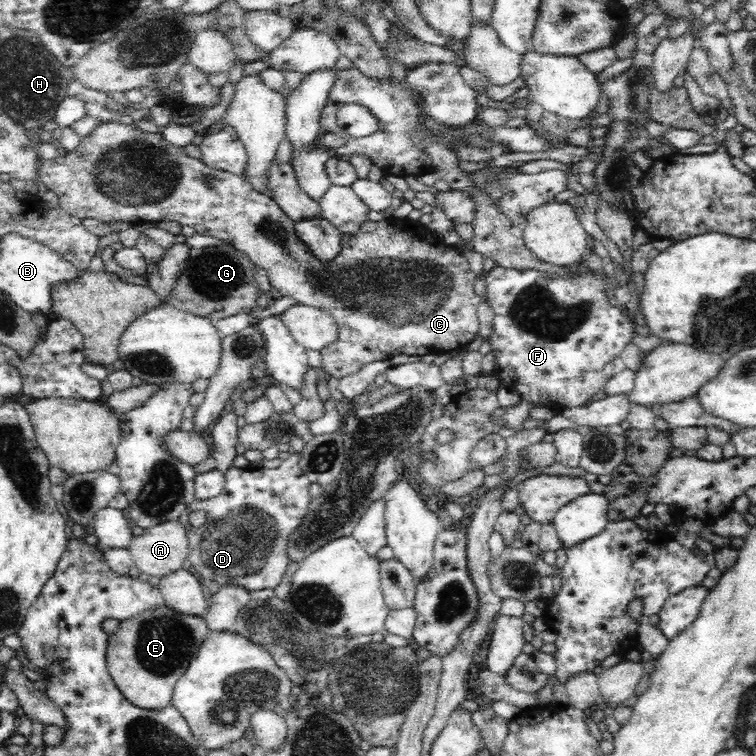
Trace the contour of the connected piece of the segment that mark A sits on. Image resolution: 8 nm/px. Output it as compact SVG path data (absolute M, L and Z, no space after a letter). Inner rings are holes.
M179 520L156 524L135 536L128 549L140 573L162 579L182 569L189 555L187 531Z

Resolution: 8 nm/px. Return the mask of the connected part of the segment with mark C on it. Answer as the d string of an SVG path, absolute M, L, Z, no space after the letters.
M118 120L101 123L90 136L81 140L80 144L72 152L67 152L62 158L53 162L42 161L39 166L38 180L55 192L59 196L59 206L71 216L76 216L80 220L87 218L98 219L110 225L115 222L122 223L123 226L135 226L138 224L154 223L160 225L162 222L174 221L183 226L191 226L196 229L200 235L210 236L228 244L232 244L236 250L240 250L257 266L266 270L271 286L274 286L281 296L290 296L294 298L298 305L308 305L329 312L339 326L338 340L332 342L321 350L323 356L323 366L326 372L334 378L344 378L356 374L358 370L368 364L377 361L390 359L398 354L407 354L408 356L422 356L428 353L448 353L452 350L466 348L474 336L478 334L478 304L484 300L474 291L474 281L477 275L472 272L468 260L462 255L462 250L455 245L447 245L442 238L438 237L429 227L423 226L419 221L414 222L408 218L400 221L385 219L380 222L371 222L366 220L362 224L360 231L356 235L344 235L341 238L340 252L334 260L318 260L312 256L305 247L305 244L298 239L296 235L295 222L278 206L278 203L272 197L259 193L253 189L253 186L243 177L243 175L234 175L224 170L217 170L207 166L201 159L191 158L186 154L182 147L176 147L169 144L160 133L148 134L142 132L135 125L122 124Z

